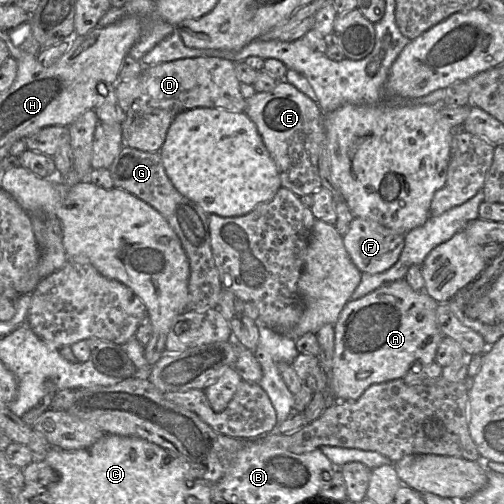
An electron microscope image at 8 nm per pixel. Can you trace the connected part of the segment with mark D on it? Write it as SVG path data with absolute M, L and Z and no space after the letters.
M194 57L144 66L140 77L140 94L125 112L126 118L121 123L125 146L146 152L159 152L167 131L175 117L194 108L224 108L229 111L245 112L247 100L240 91L240 80L236 74L235 63L219 57Z

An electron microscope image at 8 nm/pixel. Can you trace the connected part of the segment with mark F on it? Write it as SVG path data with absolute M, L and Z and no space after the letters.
M355 217L344 235L344 246L361 272L376 274L393 266L400 257L406 233L373 220Z

